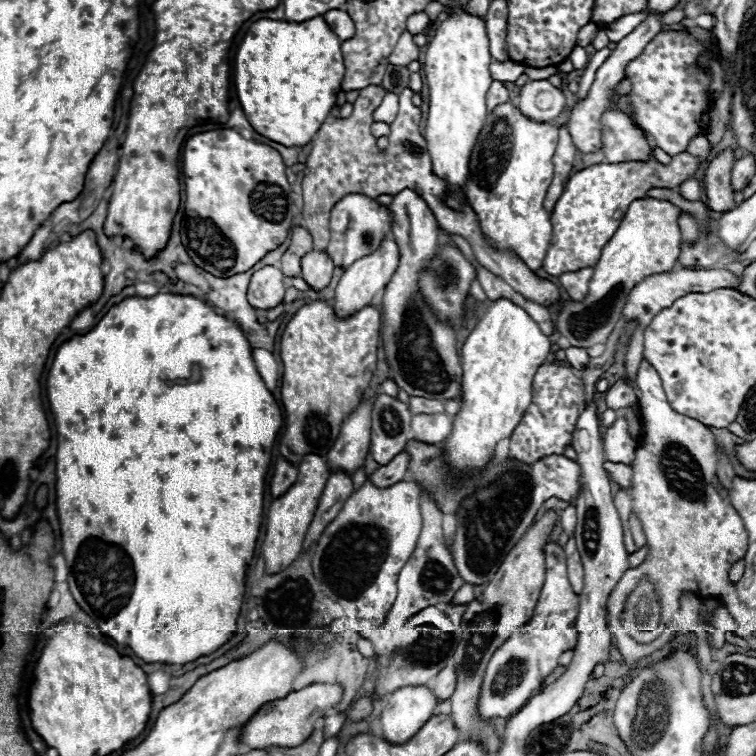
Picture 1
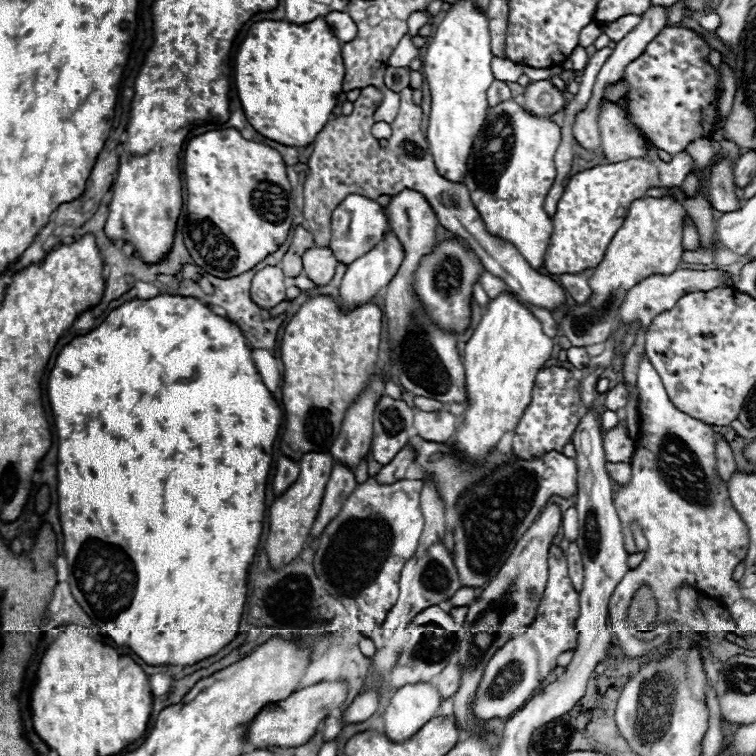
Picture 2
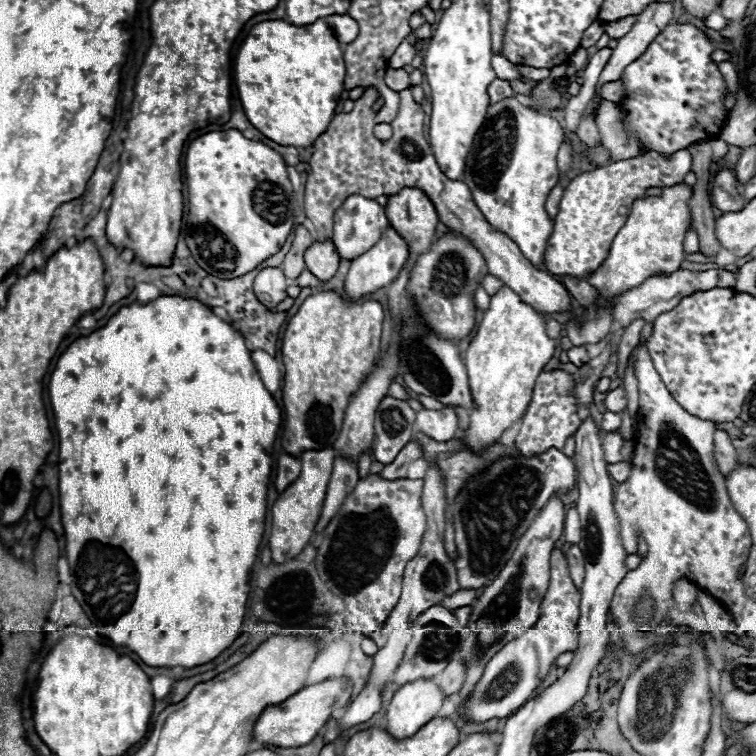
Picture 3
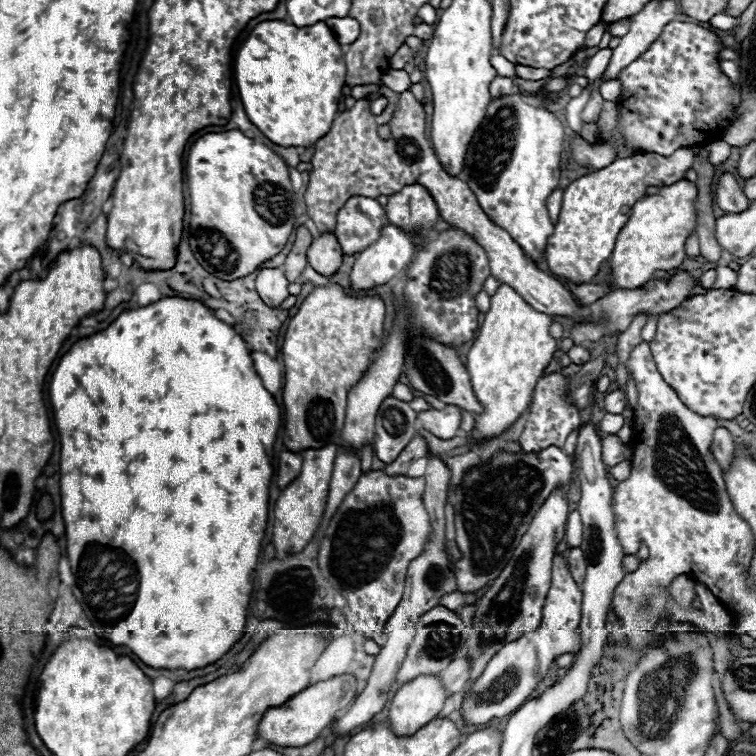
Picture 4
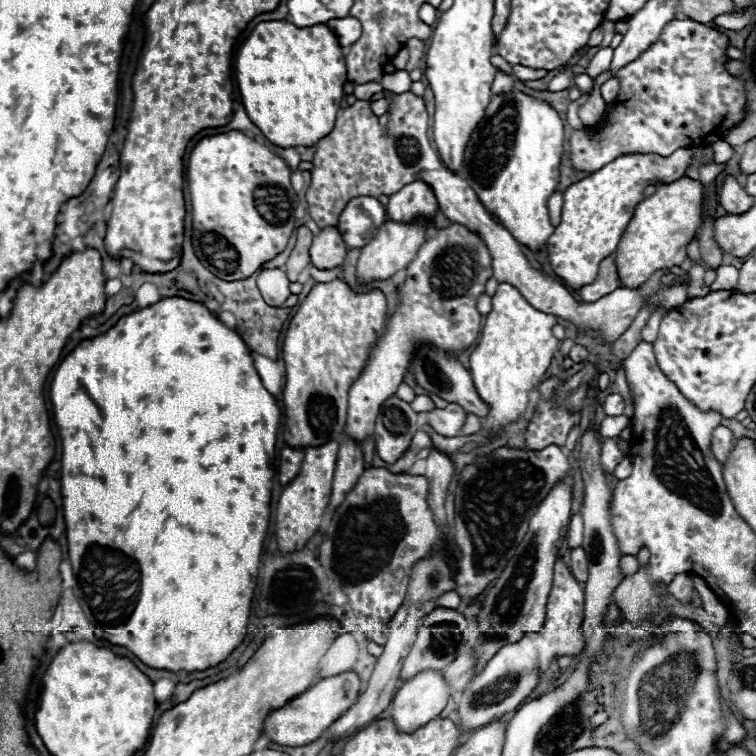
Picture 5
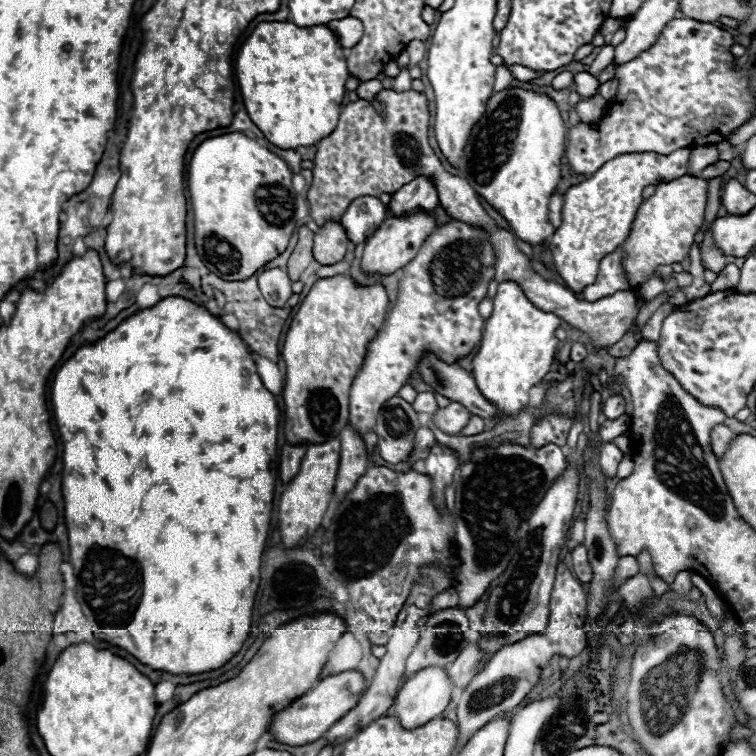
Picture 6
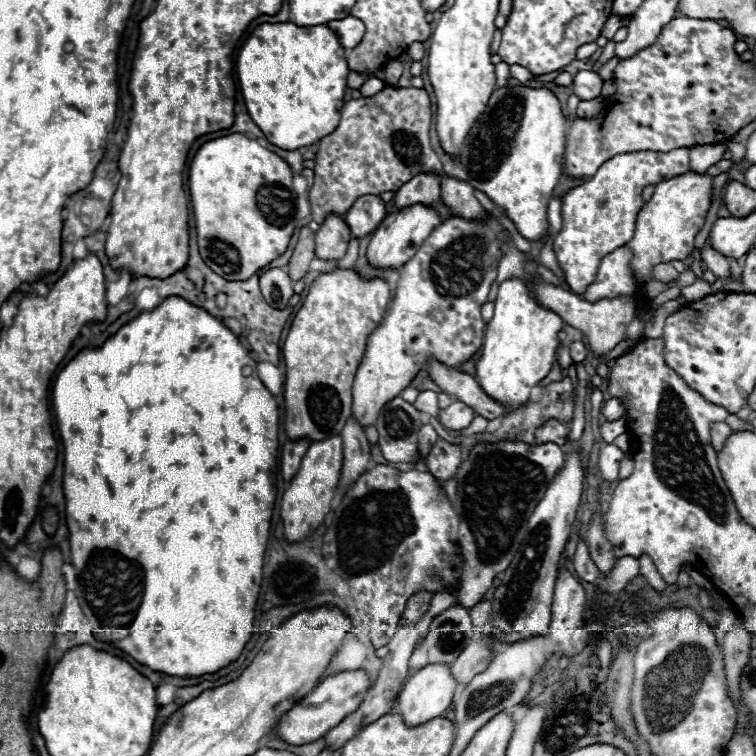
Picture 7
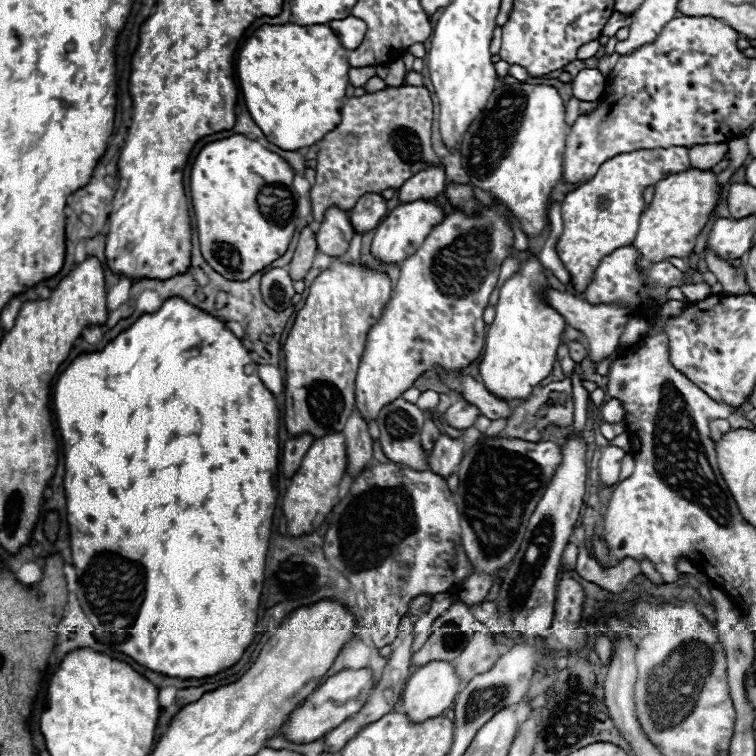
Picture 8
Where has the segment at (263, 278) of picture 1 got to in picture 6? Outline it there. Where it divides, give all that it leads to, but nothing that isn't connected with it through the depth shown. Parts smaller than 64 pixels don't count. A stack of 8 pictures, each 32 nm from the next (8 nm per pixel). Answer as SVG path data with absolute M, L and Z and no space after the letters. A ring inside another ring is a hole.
M272 268L258 274L260 292L270 306L286 306L286 300L292 296L290 284L292 282L282 268Z

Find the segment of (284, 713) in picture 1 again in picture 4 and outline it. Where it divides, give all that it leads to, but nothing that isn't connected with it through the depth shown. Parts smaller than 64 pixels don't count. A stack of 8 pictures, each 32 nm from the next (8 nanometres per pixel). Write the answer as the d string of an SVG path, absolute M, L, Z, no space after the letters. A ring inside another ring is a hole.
M348 674L312 684L308 688L304 688L302 692L294 694L282 706L268 708L258 724L258 738L266 740L270 744L276 744L276 746L290 746L290 748L310 744L334 720L334 714L338 710L344 710L354 702L354 698L356 698L354 690L356 690L356 680Z

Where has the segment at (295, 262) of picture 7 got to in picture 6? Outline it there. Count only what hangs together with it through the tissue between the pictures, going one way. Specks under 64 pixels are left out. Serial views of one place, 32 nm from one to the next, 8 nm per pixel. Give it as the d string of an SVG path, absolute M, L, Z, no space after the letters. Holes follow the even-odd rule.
M306 226L298 228L298 244L286 264L286 272L292 282L296 282L300 274L306 270L306 266L312 262L312 244L314 244L312 230L308 230Z

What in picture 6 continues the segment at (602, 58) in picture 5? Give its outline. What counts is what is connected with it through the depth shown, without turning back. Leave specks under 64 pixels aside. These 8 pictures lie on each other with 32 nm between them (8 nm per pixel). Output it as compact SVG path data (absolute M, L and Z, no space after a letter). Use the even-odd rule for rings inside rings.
M604 46L604 48L598 52L598 56L594 58L594 62L590 64L588 72L590 72L592 76L598 76L598 74L612 62L612 58L614 58L614 48L612 48L612 46Z

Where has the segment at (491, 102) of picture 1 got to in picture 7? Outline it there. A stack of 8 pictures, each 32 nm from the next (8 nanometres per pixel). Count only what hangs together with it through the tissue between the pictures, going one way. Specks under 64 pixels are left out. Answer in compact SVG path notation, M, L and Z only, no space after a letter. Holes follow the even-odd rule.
M500 62L496 64L496 88L504 88L510 80L510 70L508 70L508 64L506 62Z

